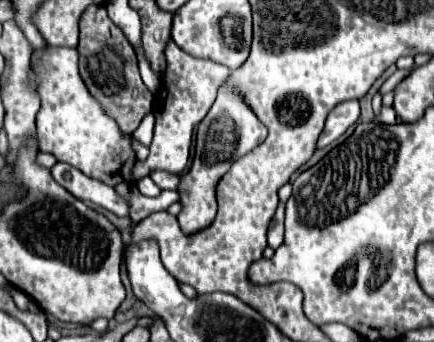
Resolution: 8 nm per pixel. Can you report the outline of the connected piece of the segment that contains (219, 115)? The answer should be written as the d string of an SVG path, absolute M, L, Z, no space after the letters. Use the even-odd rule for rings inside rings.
M224 88L218 92L218 98L212 104L210 112L198 124L192 166L190 166L188 174L180 176L180 184L178 184L182 210L176 218L186 234L198 232L198 230L210 226L210 222L216 216L216 184L218 184L218 180L238 158L242 158L244 154L254 150L266 138L266 134L268 134L266 126L262 122L258 122L258 118L250 112L250 108L242 102L238 92L234 92L234 88Z

